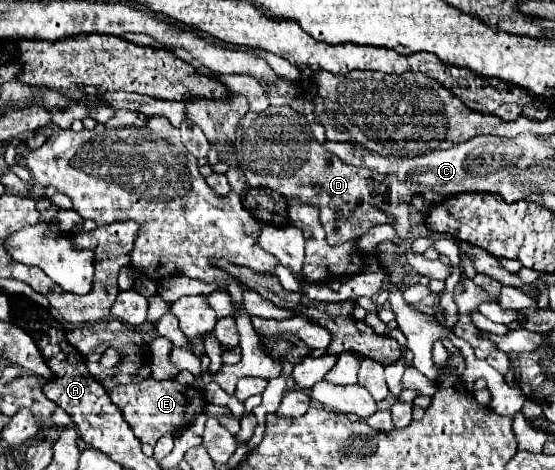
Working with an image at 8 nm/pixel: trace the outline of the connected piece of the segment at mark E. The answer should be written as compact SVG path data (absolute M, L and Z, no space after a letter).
M150 377L138 385L112 387L108 393L114 405L118 405L118 409L122 411L126 423L132 427L134 435L148 445L156 445L156 441L164 433L176 433L184 429L184 425L188 425L194 417L198 417L206 407L206 397L202 395L200 389L184 387L176 379L156 381Z

